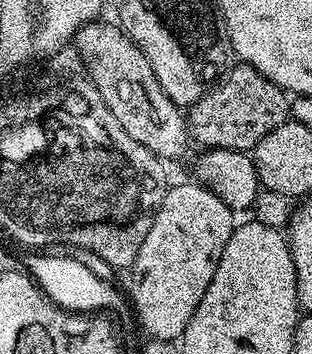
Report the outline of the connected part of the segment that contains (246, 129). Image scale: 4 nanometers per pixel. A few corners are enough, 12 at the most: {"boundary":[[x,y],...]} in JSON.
{"boundary":[[240,63],[187,108],[201,148],[251,152],[290,99]]}

